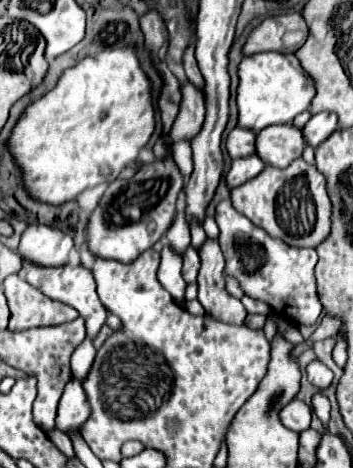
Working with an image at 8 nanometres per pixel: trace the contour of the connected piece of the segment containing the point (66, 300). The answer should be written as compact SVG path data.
M25 264L25 270L27 270L27 282L33 284L41 294L49 296L51 300L57 300L57 302L63 302L67 306L73 306L83 318L85 318L85 326L89 332L95 330L95 334L99 332L101 324L105 322L105 316L107 316L107 310L105 306L99 302L97 298L97 292L95 292L95 280L93 280L93 274L83 268L83 266L61 266L61 268L39 268L35 264Z

